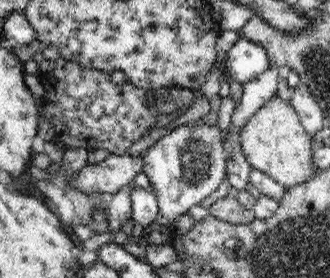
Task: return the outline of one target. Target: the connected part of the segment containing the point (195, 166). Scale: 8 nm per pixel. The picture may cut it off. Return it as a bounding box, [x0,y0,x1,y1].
[142,125,226,226]

